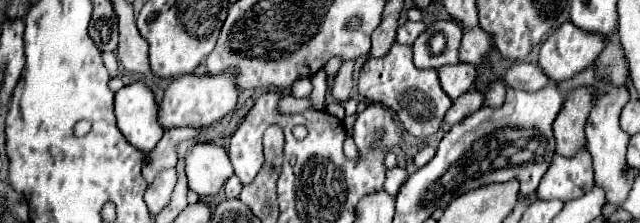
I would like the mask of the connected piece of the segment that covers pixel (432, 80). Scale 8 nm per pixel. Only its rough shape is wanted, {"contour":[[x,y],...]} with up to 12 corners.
{"contour":[[411,45],[367,59],[359,93],[407,133],[435,135],[451,99]]}

